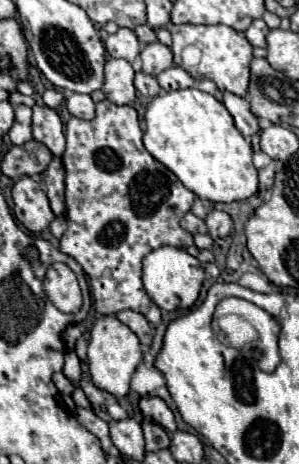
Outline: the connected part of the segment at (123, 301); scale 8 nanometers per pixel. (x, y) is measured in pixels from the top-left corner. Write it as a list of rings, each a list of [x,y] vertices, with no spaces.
[[[103,100],[97,104],[97,116],[93,120],[71,118],[65,134],[65,218],[69,228],[61,236],[59,248],[81,264],[97,314],[117,314],[125,308],[147,314],[151,298],[143,288],[141,262],[145,254],[165,244],[177,248],[193,246],[193,236],[179,226],[179,220],[189,212],[195,194],[145,150],[133,106],[117,106]]]

